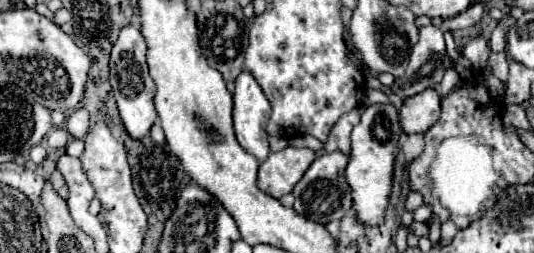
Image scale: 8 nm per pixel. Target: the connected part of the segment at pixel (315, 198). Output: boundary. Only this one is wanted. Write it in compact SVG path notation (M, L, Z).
M339 152L321 154L315 158L315 162L309 166L309 170L303 174L303 178L293 188L293 196L295 196L293 210L299 216L319 222L319 224L327 224L331 220L339 220L345 216L345 212L351 208L351 188L347 186L343 178L347 158L349 156L339 154Z

